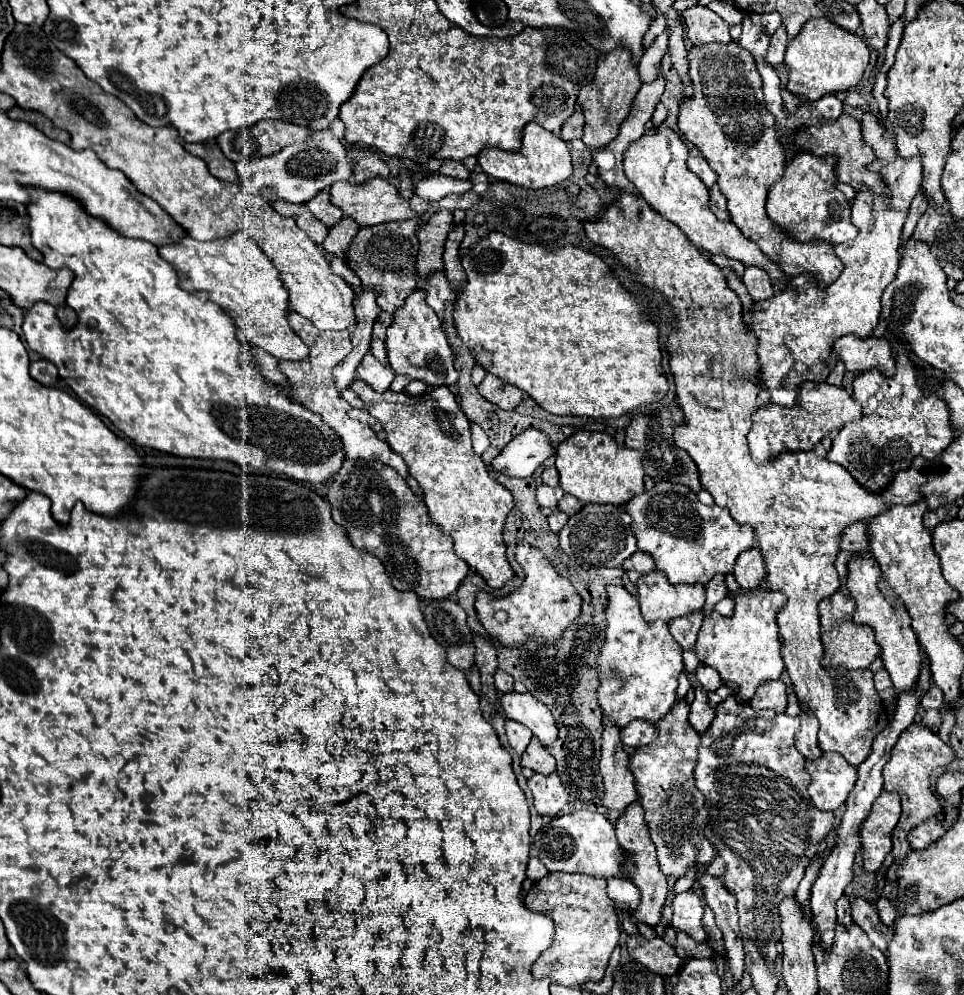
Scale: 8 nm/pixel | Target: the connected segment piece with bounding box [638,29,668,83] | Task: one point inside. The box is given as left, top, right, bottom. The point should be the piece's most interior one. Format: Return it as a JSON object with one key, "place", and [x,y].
{"place":[649,63]}

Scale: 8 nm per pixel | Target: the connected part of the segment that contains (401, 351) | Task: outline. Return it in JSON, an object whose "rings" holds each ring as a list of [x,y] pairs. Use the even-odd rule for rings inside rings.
{"rings":[[[414,289],[414,293],[408,295],[406,305],[394,313],[394,321],[386,331],[386,353],[388,353],[390,367],[398,375],[420,379],[430,387],[454,385],[458,381],[452,349],[442,331],[442,321],[438,319],[434,309],[426,303],[424,289]]]}

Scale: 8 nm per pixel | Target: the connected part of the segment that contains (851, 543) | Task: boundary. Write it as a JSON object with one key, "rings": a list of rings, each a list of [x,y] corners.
{"rings":[[[854,523],[846,527],[846,533],[842,535],[842,551],[850,551],[850,553],[870,551],[870,537],[866,523]]]}

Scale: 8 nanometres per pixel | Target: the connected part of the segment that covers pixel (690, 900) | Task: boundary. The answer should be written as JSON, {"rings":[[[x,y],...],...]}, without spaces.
{"rings":[[[691,889],[677,894],[675,898],[682,898],[682,903],[676,904],[677,906],[682,905],[682,909],[677,907],[674,911],[672,916],[672,927],[674,927],[674,929],[680,929],[680,931],[688,933],[690,937],[694,937],[696,941],[704,943],[704,941],[706,941],[706,931],[702,929],[702,913],[704,913],[704,903],[702,903],[702,899]]]}

